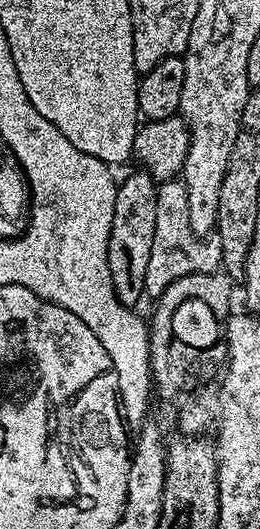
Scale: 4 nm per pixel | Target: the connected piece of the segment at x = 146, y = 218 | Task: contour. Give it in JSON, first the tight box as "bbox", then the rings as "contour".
{"bbox":[109,169,157,308],"contour":[[[135,169],[132,175],[127,175],[115,188],[115,204],[113,205],[113,225],[109,229],[109,277],[113,281],[115,295],[129,308],[136,306],[139,298],[144,298],[143,278],[145,268],[149,266],[149,249],[153,249],[153,233],[157,222],[157,180],[148,171]]]}

